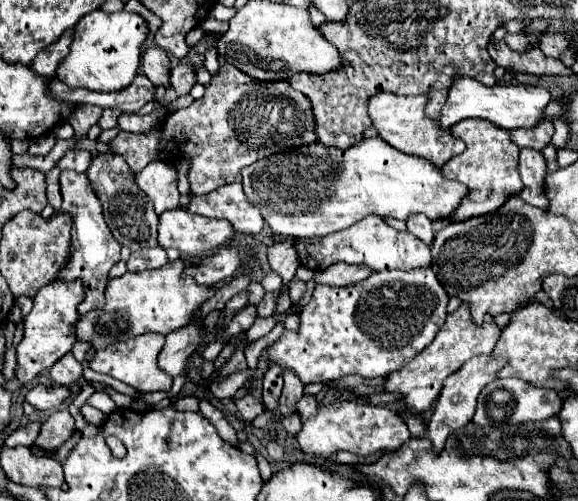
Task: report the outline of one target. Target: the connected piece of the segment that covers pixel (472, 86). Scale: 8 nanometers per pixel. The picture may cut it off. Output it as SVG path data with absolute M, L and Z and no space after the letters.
M461 76L453 82L449 98L443 106L443 114L439 120L439 126L449 130L453 124L465 120L465 118L483 118L499 128L515 130L515 128L535 128L543 120L543 108L551 102L551 94L543 86L527 86L527 84L495 84L485 86L473 78Z

